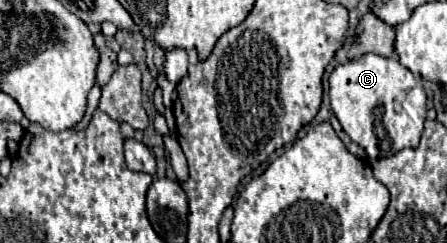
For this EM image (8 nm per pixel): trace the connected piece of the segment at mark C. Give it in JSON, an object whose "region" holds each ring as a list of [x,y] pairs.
{"region":[[[365,54],[337,66],[329,78],[331,110],[343,130],[355,140],[369,158],[393,156],[403,148],[417,148],[427,114],[425,90],[413,74],[395,58]]]}

